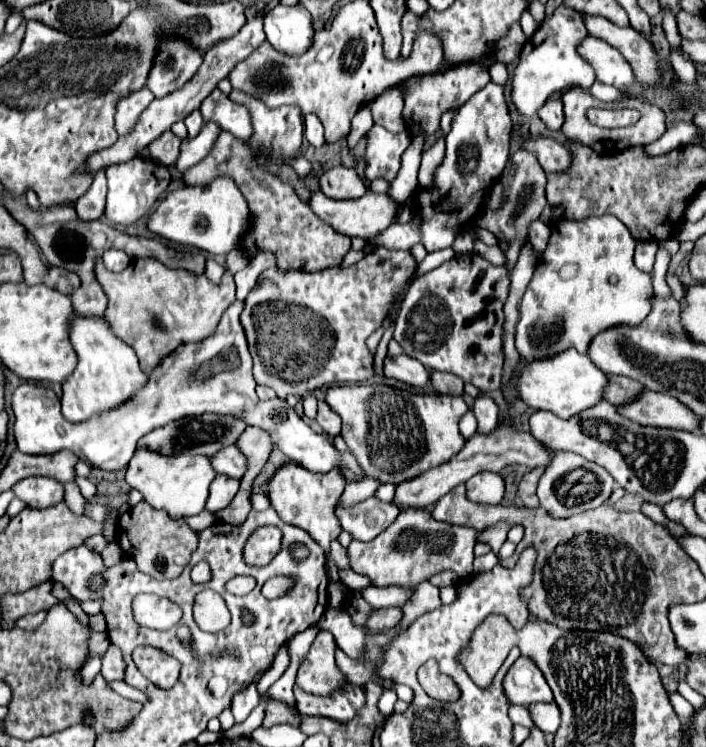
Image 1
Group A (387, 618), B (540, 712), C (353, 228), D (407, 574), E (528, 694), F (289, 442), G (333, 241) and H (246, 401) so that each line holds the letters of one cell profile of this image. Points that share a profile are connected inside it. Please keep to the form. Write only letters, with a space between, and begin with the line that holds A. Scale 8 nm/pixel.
A
B
C
D
E
F H
G

